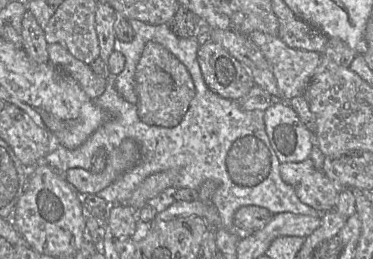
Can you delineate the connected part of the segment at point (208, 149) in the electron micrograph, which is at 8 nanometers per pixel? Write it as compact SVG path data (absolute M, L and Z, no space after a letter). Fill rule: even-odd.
M128 20L133 28L134 38L131 42L122 42L118 38L115 40L114 50L123 54L126 59L125 67L122 72L115 76L110 75L106 82L104 93L93 100L106 115L105 121L93 132L87 140L76 149L68 149L54 140L52 150L45 156L42 162L54 170L65 174L71 168L83 168L90 170L92 158L95 152L102 148L108 154L117 148L124 139L131 139L140 148L140 160L130 170L123 173L117 180L97 193L110 205L126 204L133 191L148 176L165 172L172 179L172 191L182 188L198 190L206 180L215 180L218 187L212 196L212 202L218 210L221 226L230 233L244 239L254 231L242 229L234 225L234 214L242 206L259 206L266 208L271 214L294 213L309 216L321 216L321 212L302 203L293 186L284 182L280 175L280 161L272 148L264 123L264 113L262 110L244 110L239 101L223 98L212 92L206 85L197 59L199 44L195 38L180 38L170 29L169 24L150 25L139 20ZM153 41L160 43L170 51L181 63L185 65L193 80L196 94L192 100L188 111L182 121L175 127L161 127L148 125L140 120L137 111L137 93L135 89L135 71L144 46L147 42Z

